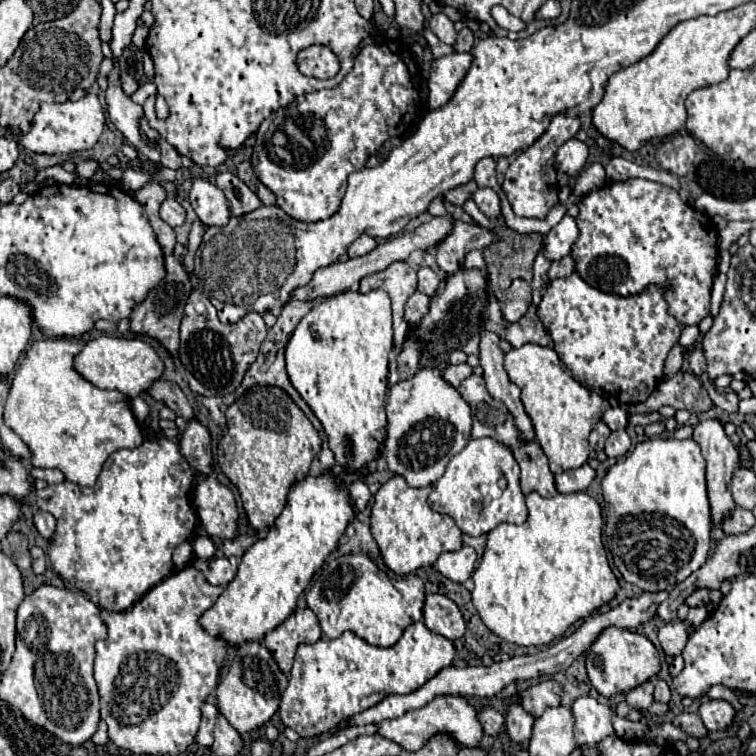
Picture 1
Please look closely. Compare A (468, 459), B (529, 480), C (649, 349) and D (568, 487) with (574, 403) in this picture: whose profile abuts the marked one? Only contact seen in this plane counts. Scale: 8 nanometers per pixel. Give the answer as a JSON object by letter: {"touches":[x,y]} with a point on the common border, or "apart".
{"A":"apart","B":{"touches":[545,455]},"C":{"touches":[556,352]},"D":{"touches":[569,469]}}

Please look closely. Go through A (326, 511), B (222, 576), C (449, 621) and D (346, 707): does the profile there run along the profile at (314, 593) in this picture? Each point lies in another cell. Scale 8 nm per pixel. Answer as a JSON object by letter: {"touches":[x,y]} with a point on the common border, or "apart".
{"A":{"touches":[312,577]},"B":"apart","C":{"touches":[422,608]},"D":{"touches":[367,641]}}

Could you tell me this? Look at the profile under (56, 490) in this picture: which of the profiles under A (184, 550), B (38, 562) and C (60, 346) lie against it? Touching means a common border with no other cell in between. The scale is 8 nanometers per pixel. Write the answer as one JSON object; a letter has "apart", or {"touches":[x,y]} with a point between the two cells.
{"A":{"touches":[173,550]},"B":{"touches":[47,560]},"C":{"touches":[102,466]}}

